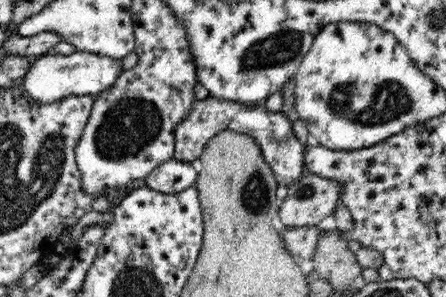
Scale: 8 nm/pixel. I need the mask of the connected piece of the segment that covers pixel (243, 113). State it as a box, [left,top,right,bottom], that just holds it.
[174,97,305,187]

